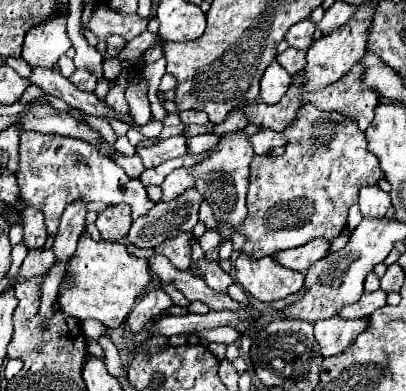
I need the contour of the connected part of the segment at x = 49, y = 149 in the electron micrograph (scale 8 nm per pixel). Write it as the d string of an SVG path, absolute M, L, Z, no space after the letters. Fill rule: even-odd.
M24 132L20 136L20 170L16 172L16 178L20 186L20 198L28 206L34 206L44 214L48 236L54 236L58 232L58 222L64 208L78 198L82 198L84 202L102 204L126 202L132 206L134 220L154 206L140 180L124 176L124 170L116 166L114 160L100 156L94 144L78 138Z

